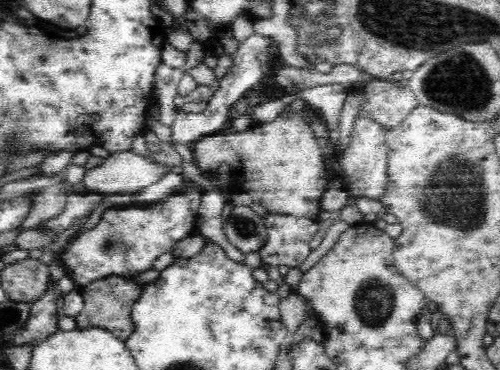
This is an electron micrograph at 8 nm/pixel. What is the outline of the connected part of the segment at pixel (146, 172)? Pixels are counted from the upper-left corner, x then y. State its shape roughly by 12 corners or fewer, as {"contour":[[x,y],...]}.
{"contour":[[135,152],[110,153],[85,172],[88,192],[137,193],[161,179],[165,164]]}

